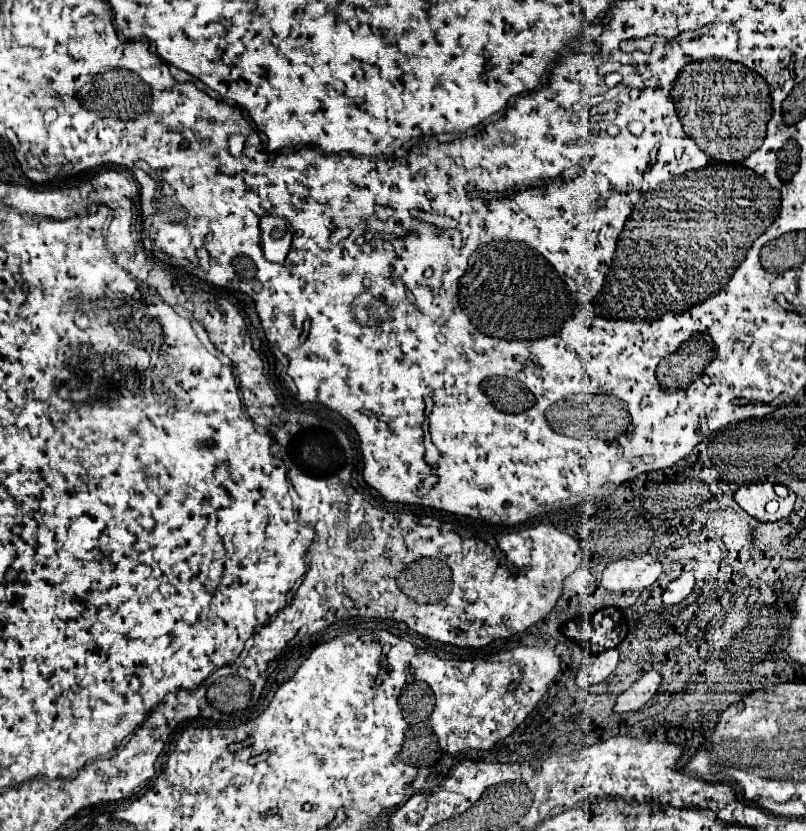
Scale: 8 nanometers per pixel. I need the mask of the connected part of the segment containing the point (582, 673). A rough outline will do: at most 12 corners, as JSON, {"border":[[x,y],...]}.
{"border":[[608,649],[580,667],[576,683],[590,689],[608,679],[618,651]]}

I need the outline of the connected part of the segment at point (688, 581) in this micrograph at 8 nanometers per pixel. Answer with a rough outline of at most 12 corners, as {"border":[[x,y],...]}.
{"border":[[686,573],[666,587],[666,605],[680,603],[694,589],[694,575]]}

